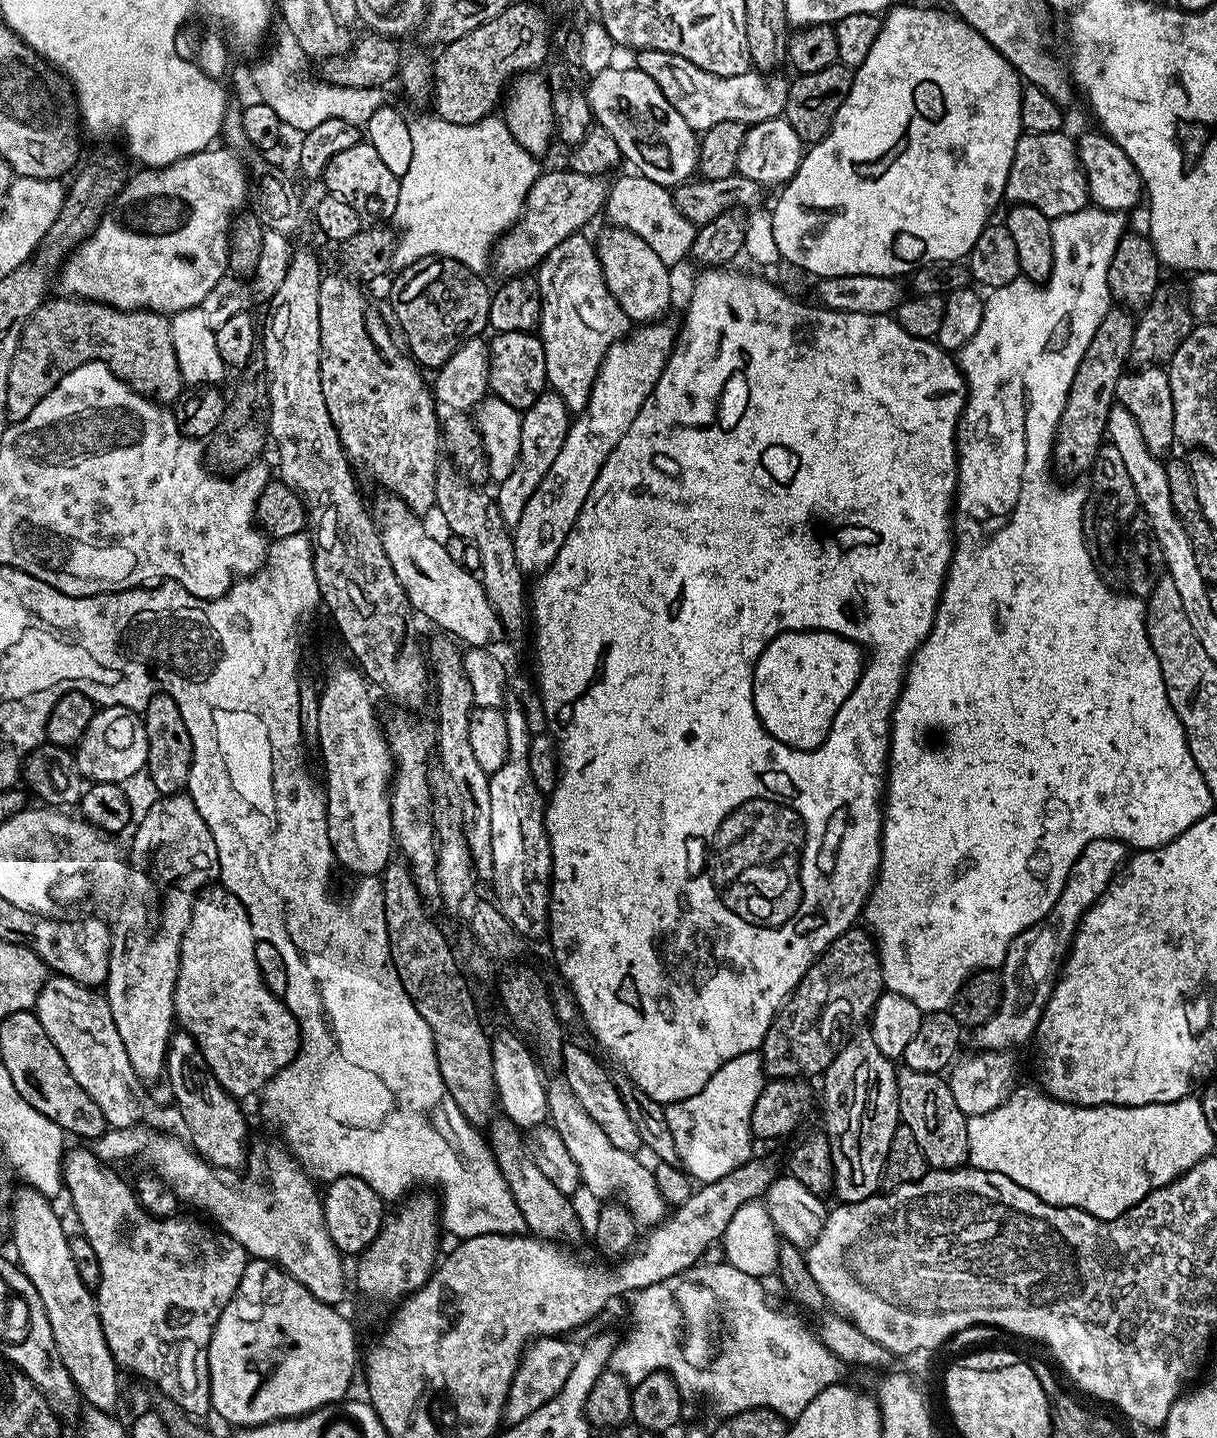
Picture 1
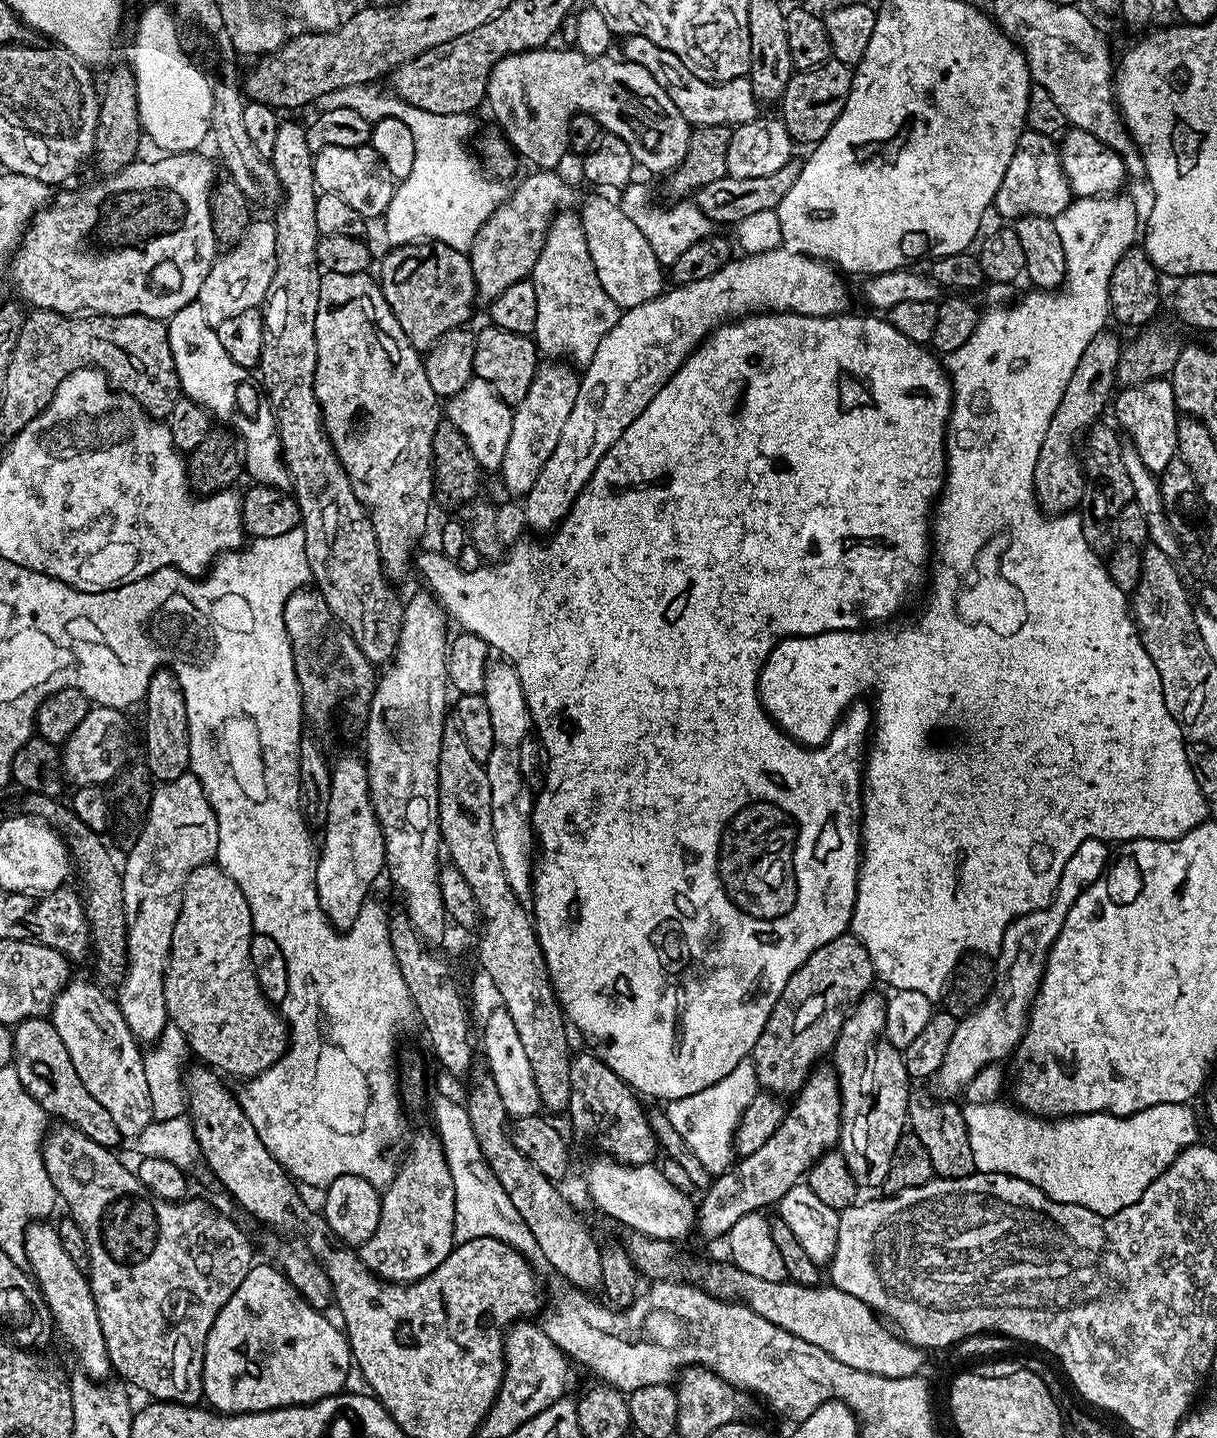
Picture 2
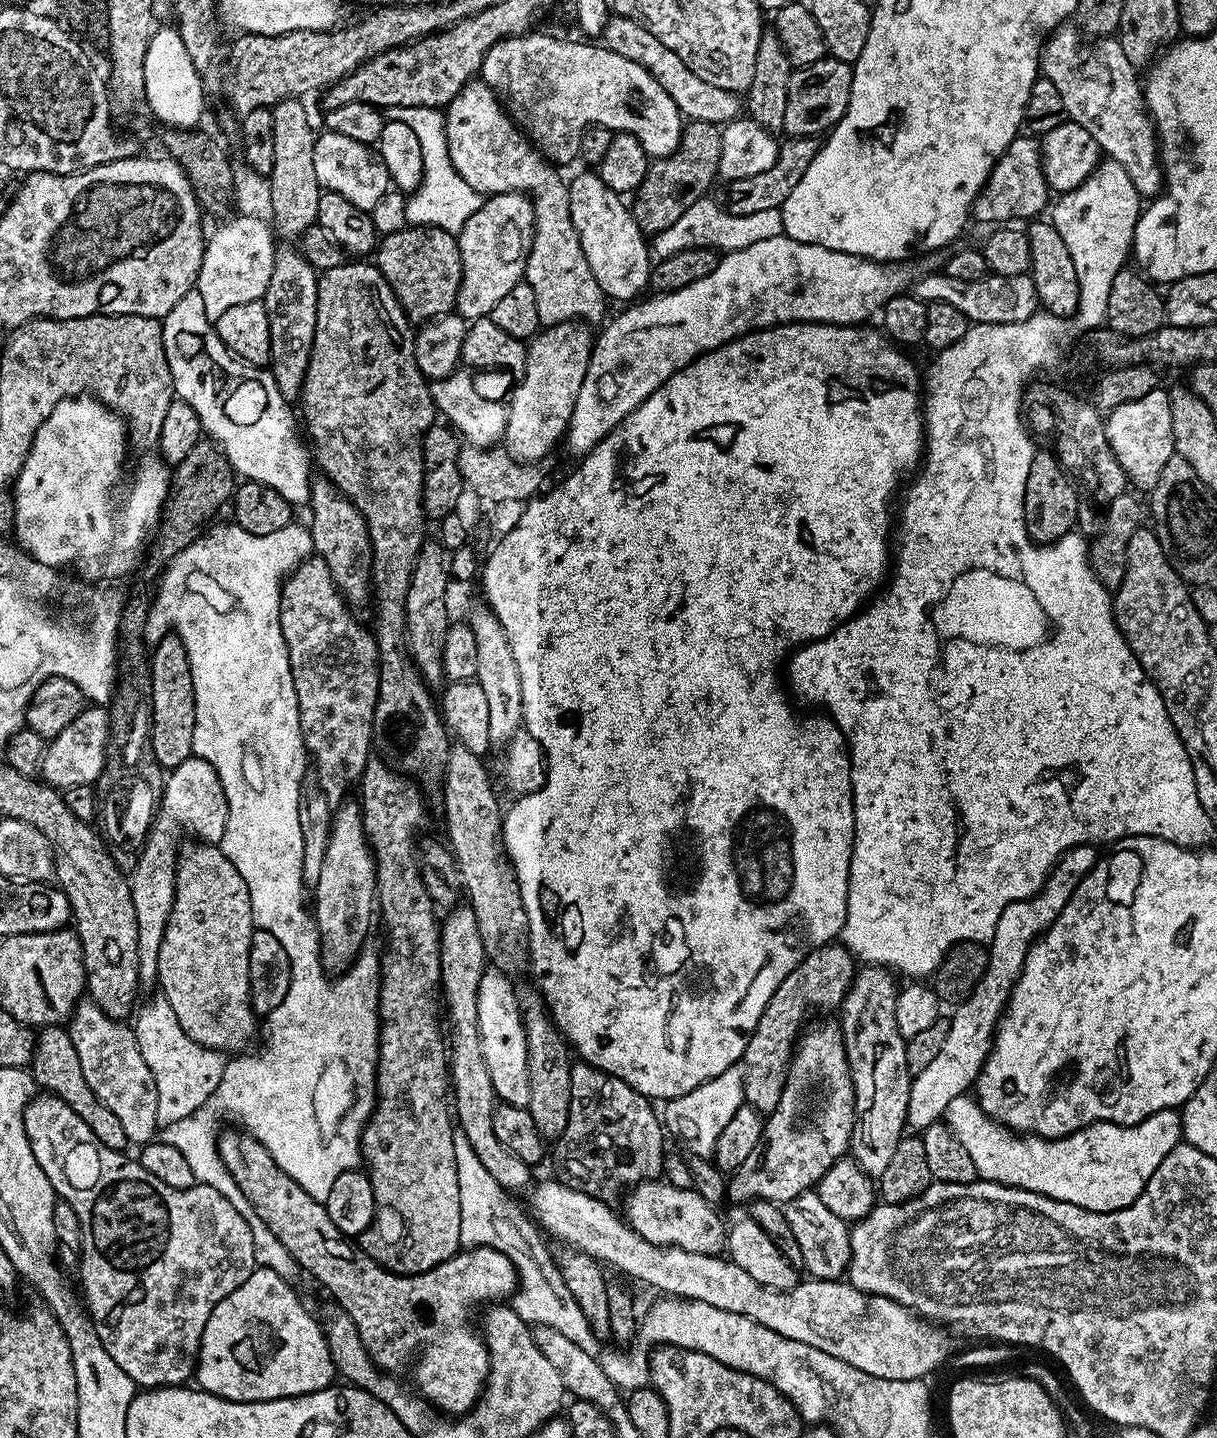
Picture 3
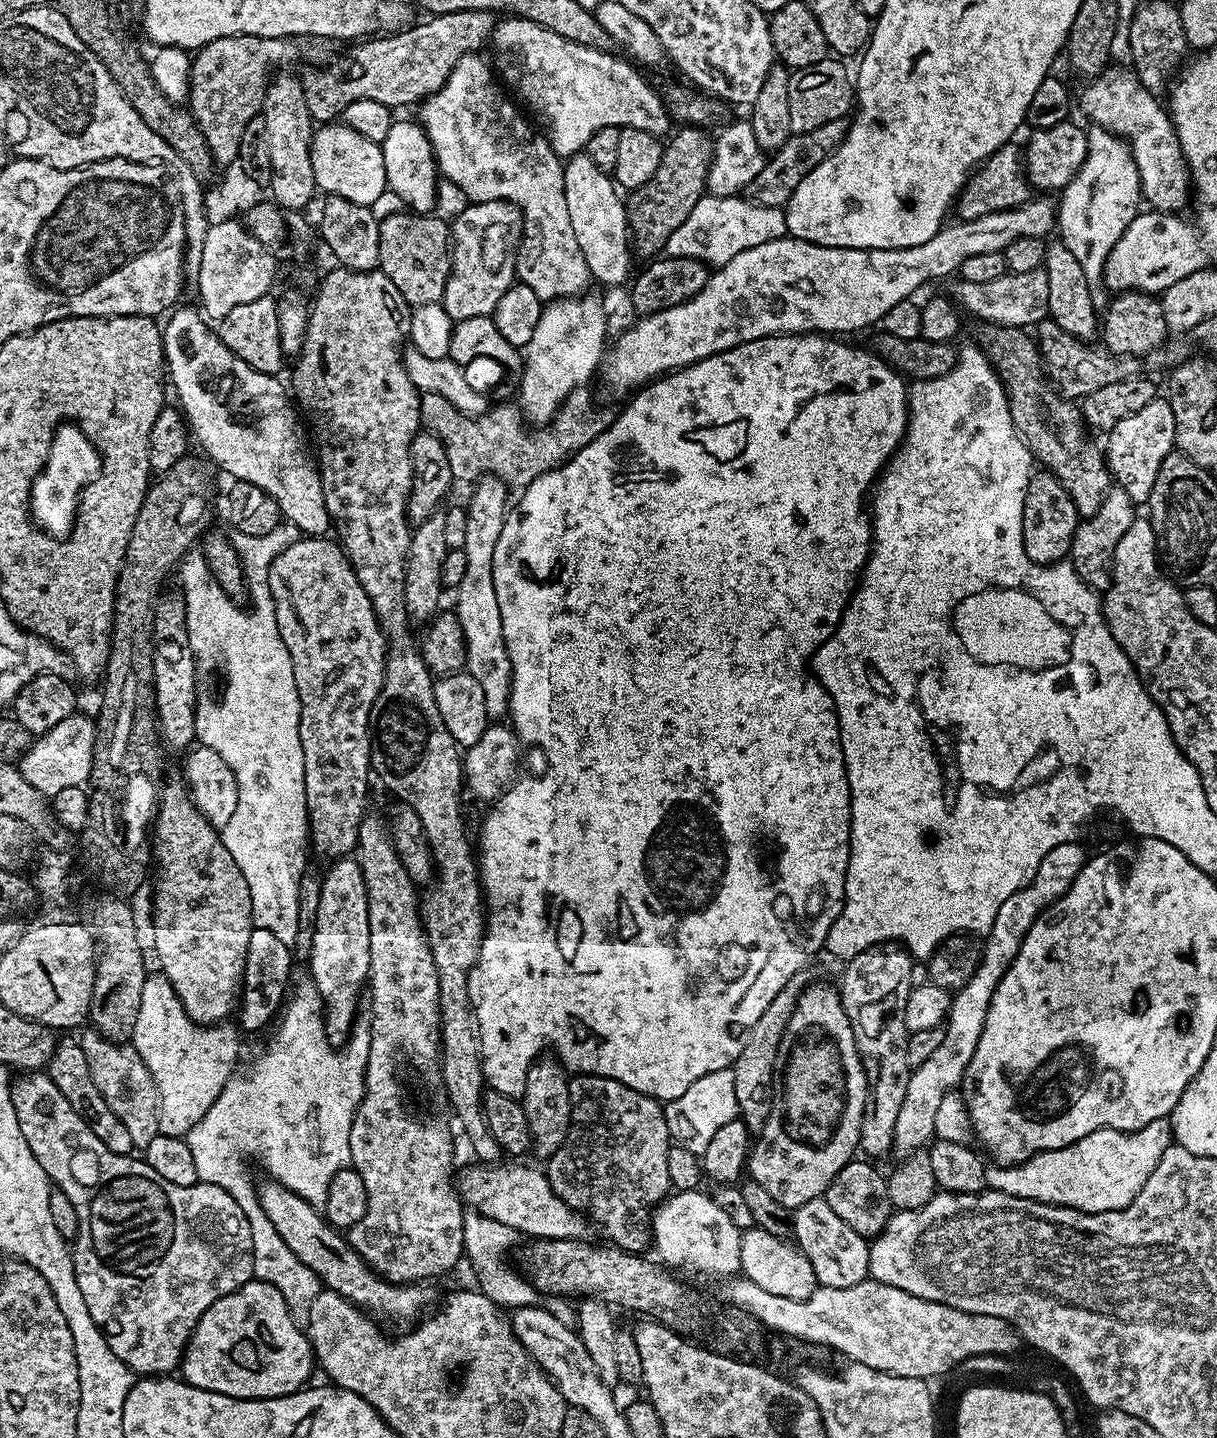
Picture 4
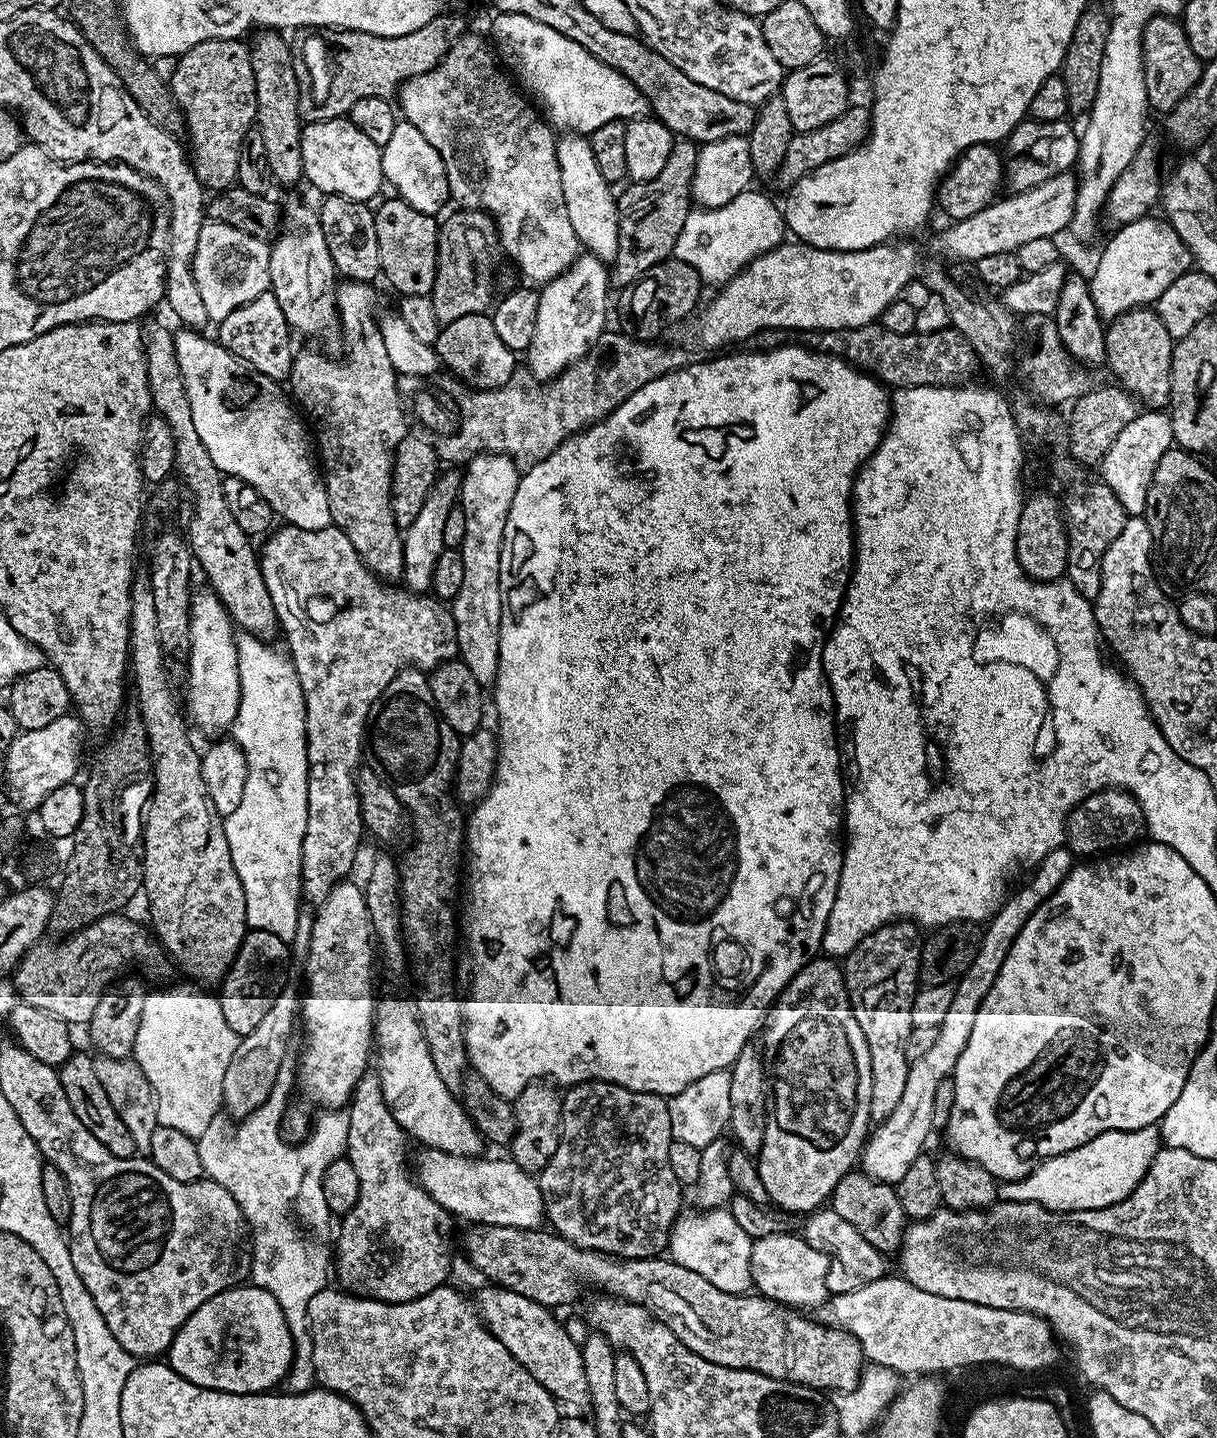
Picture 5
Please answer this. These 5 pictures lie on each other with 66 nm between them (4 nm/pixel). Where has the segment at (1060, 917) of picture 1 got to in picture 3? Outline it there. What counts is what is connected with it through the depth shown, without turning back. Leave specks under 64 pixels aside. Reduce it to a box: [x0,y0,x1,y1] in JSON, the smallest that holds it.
[908,844,1098,1130]

